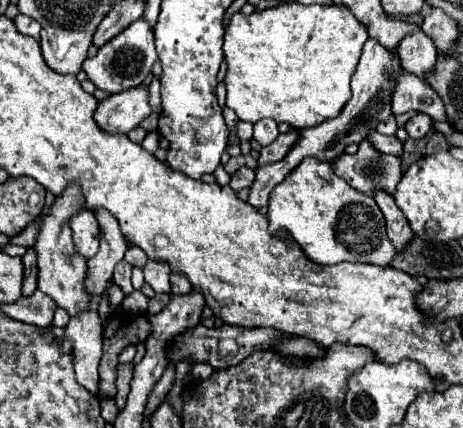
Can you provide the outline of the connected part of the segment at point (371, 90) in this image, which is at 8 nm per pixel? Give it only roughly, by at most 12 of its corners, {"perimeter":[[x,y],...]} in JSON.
{"perimeter":[[367,40],[337,118],[301,130],[281,162],[259,166],[247,202],[305,158],[333,160],[391,116],[397,56]]}

